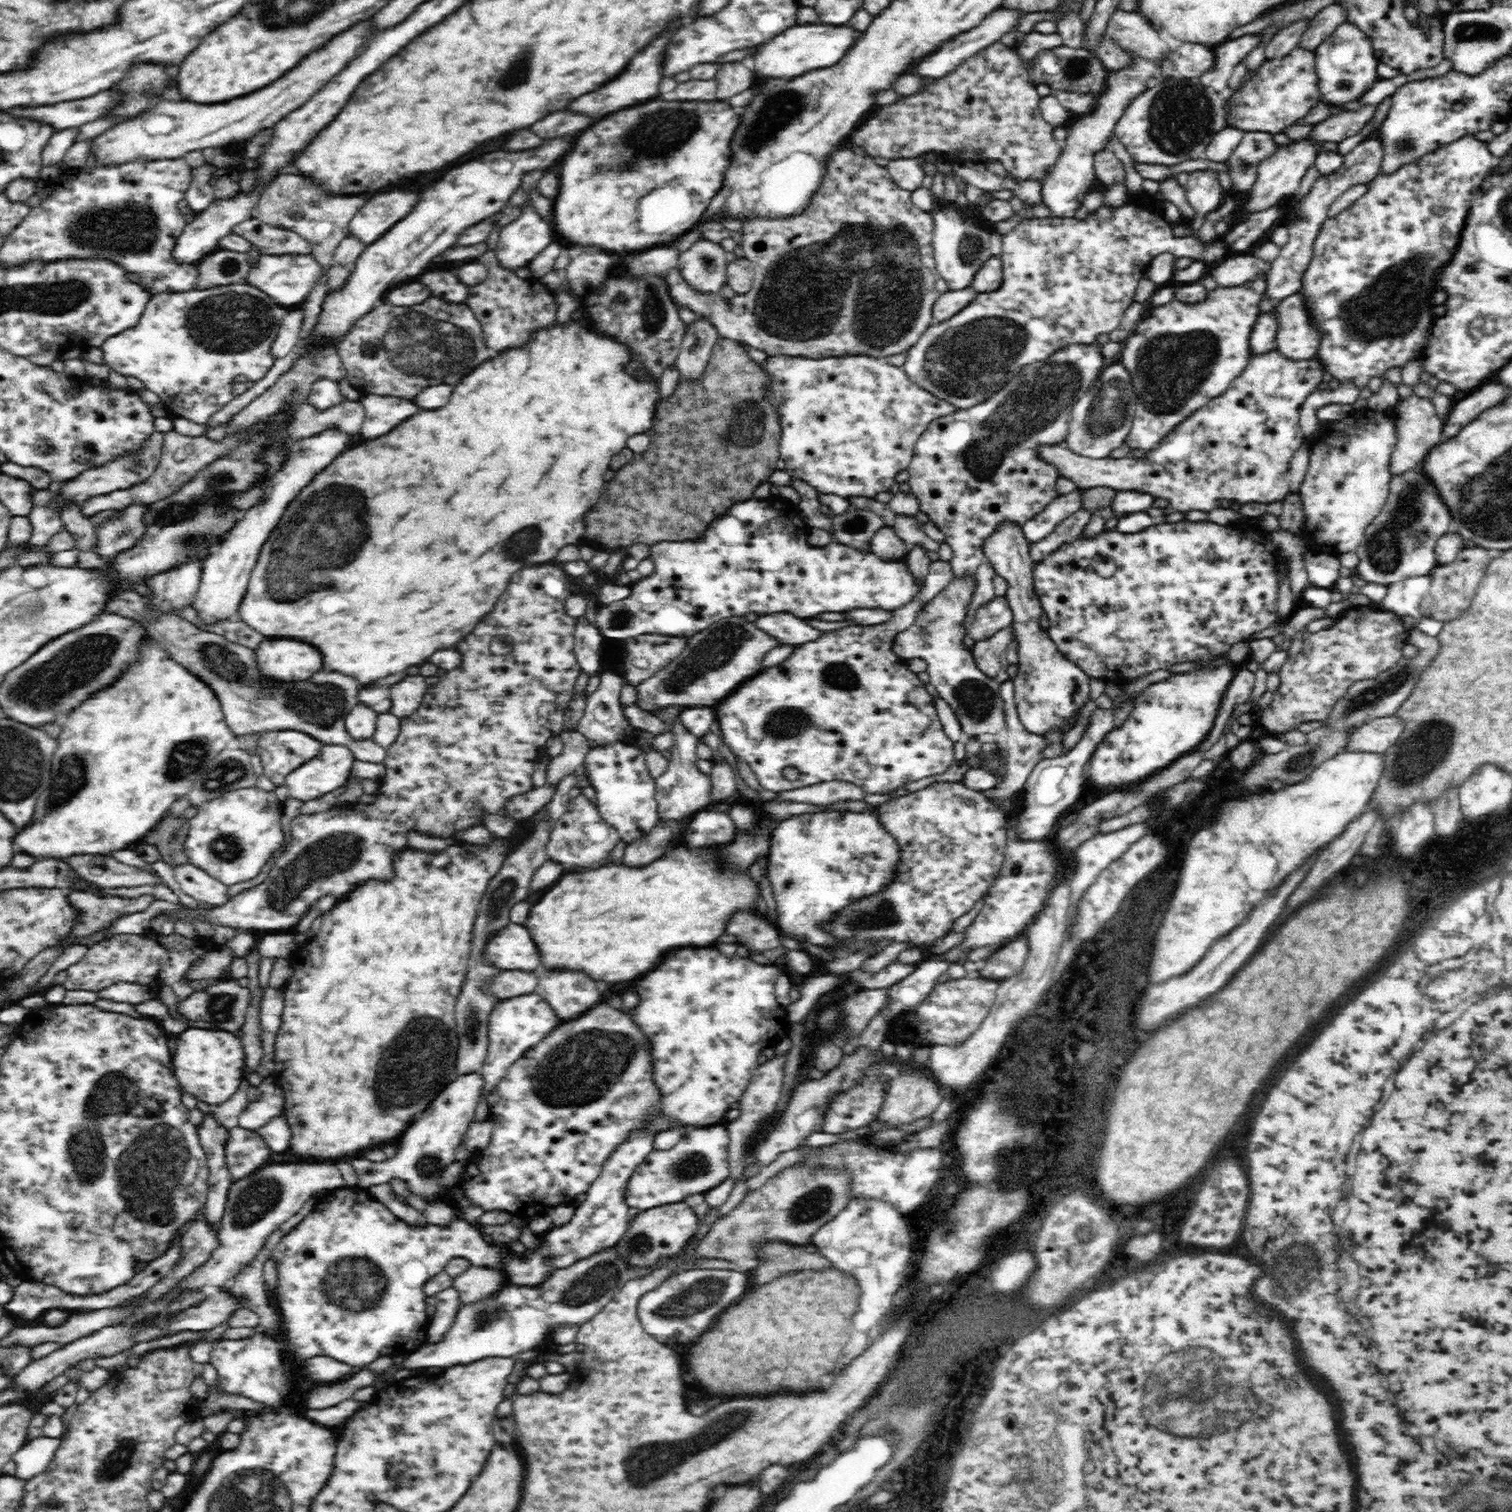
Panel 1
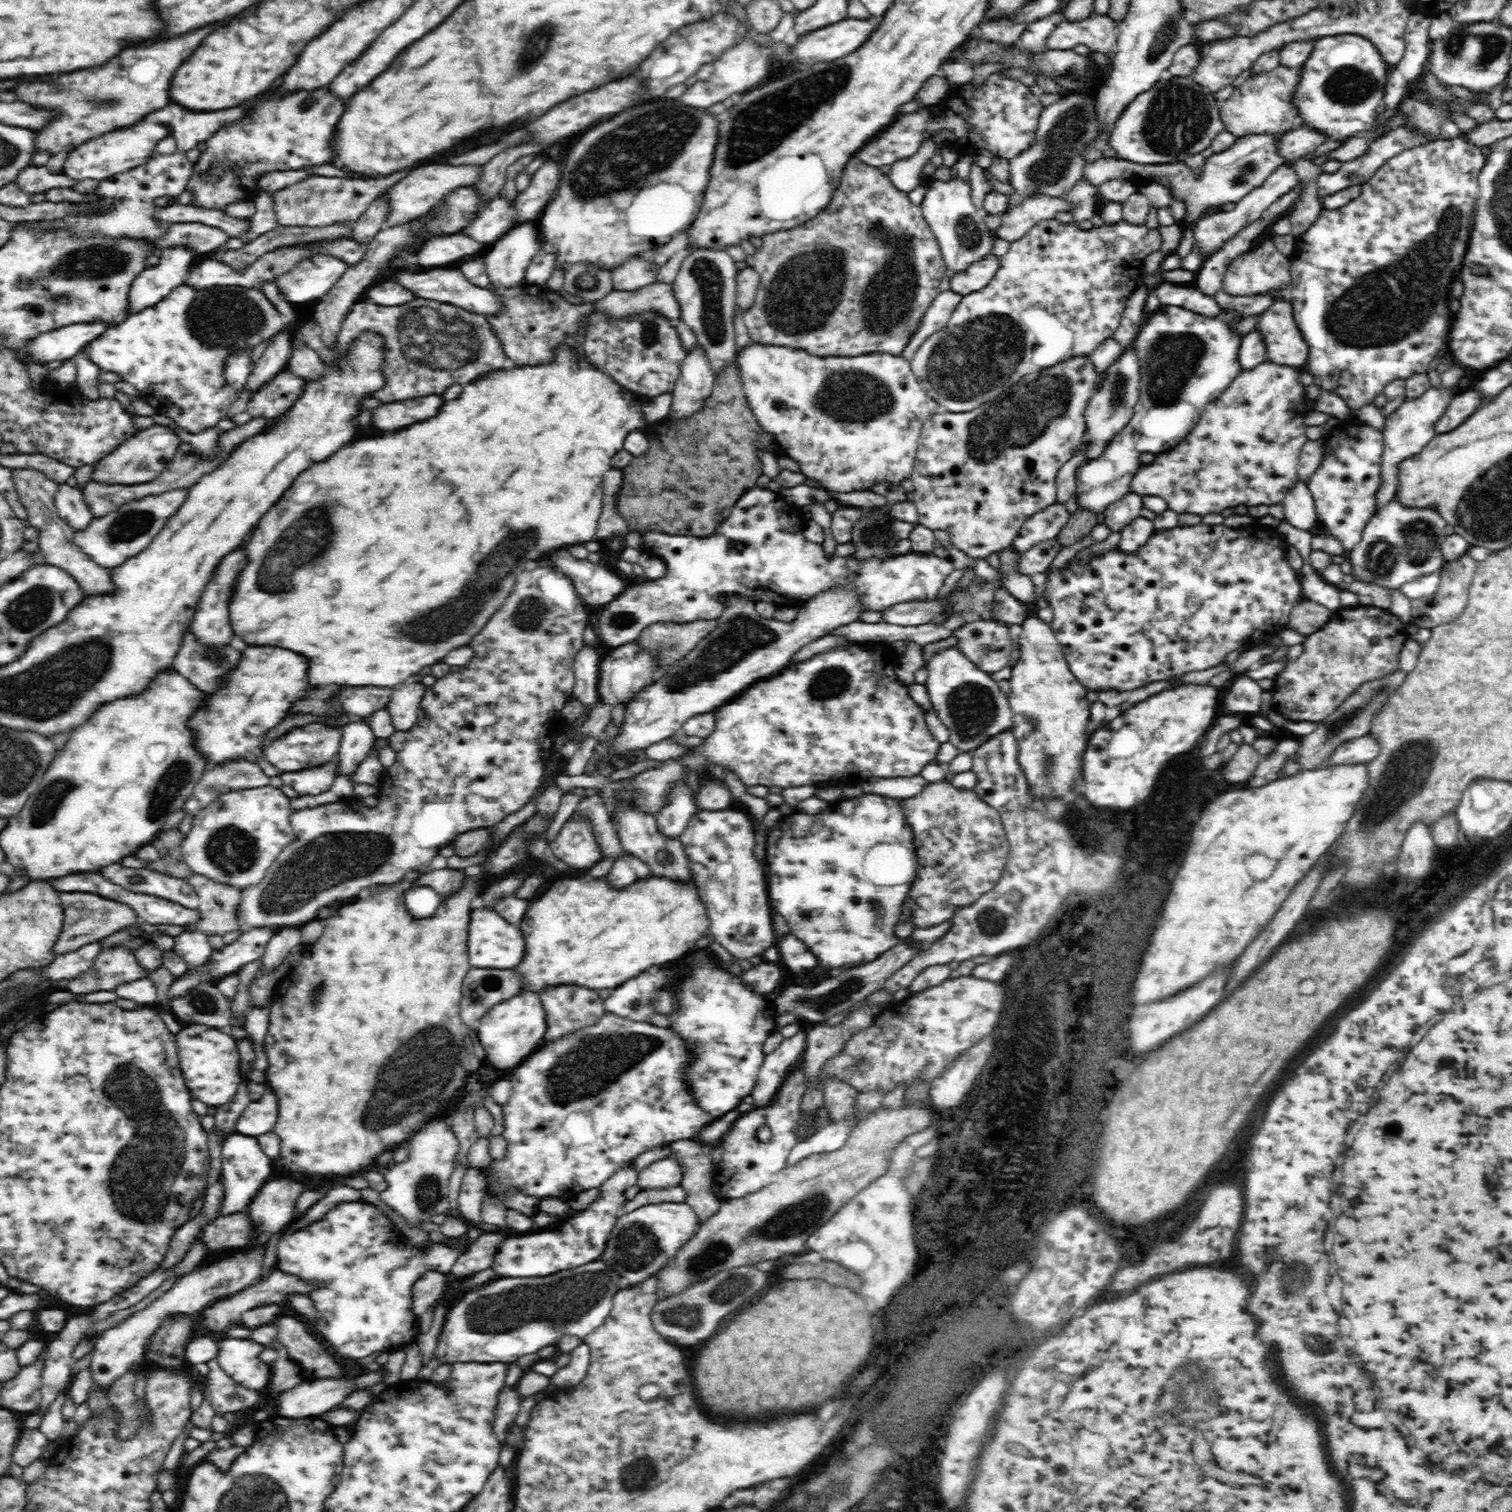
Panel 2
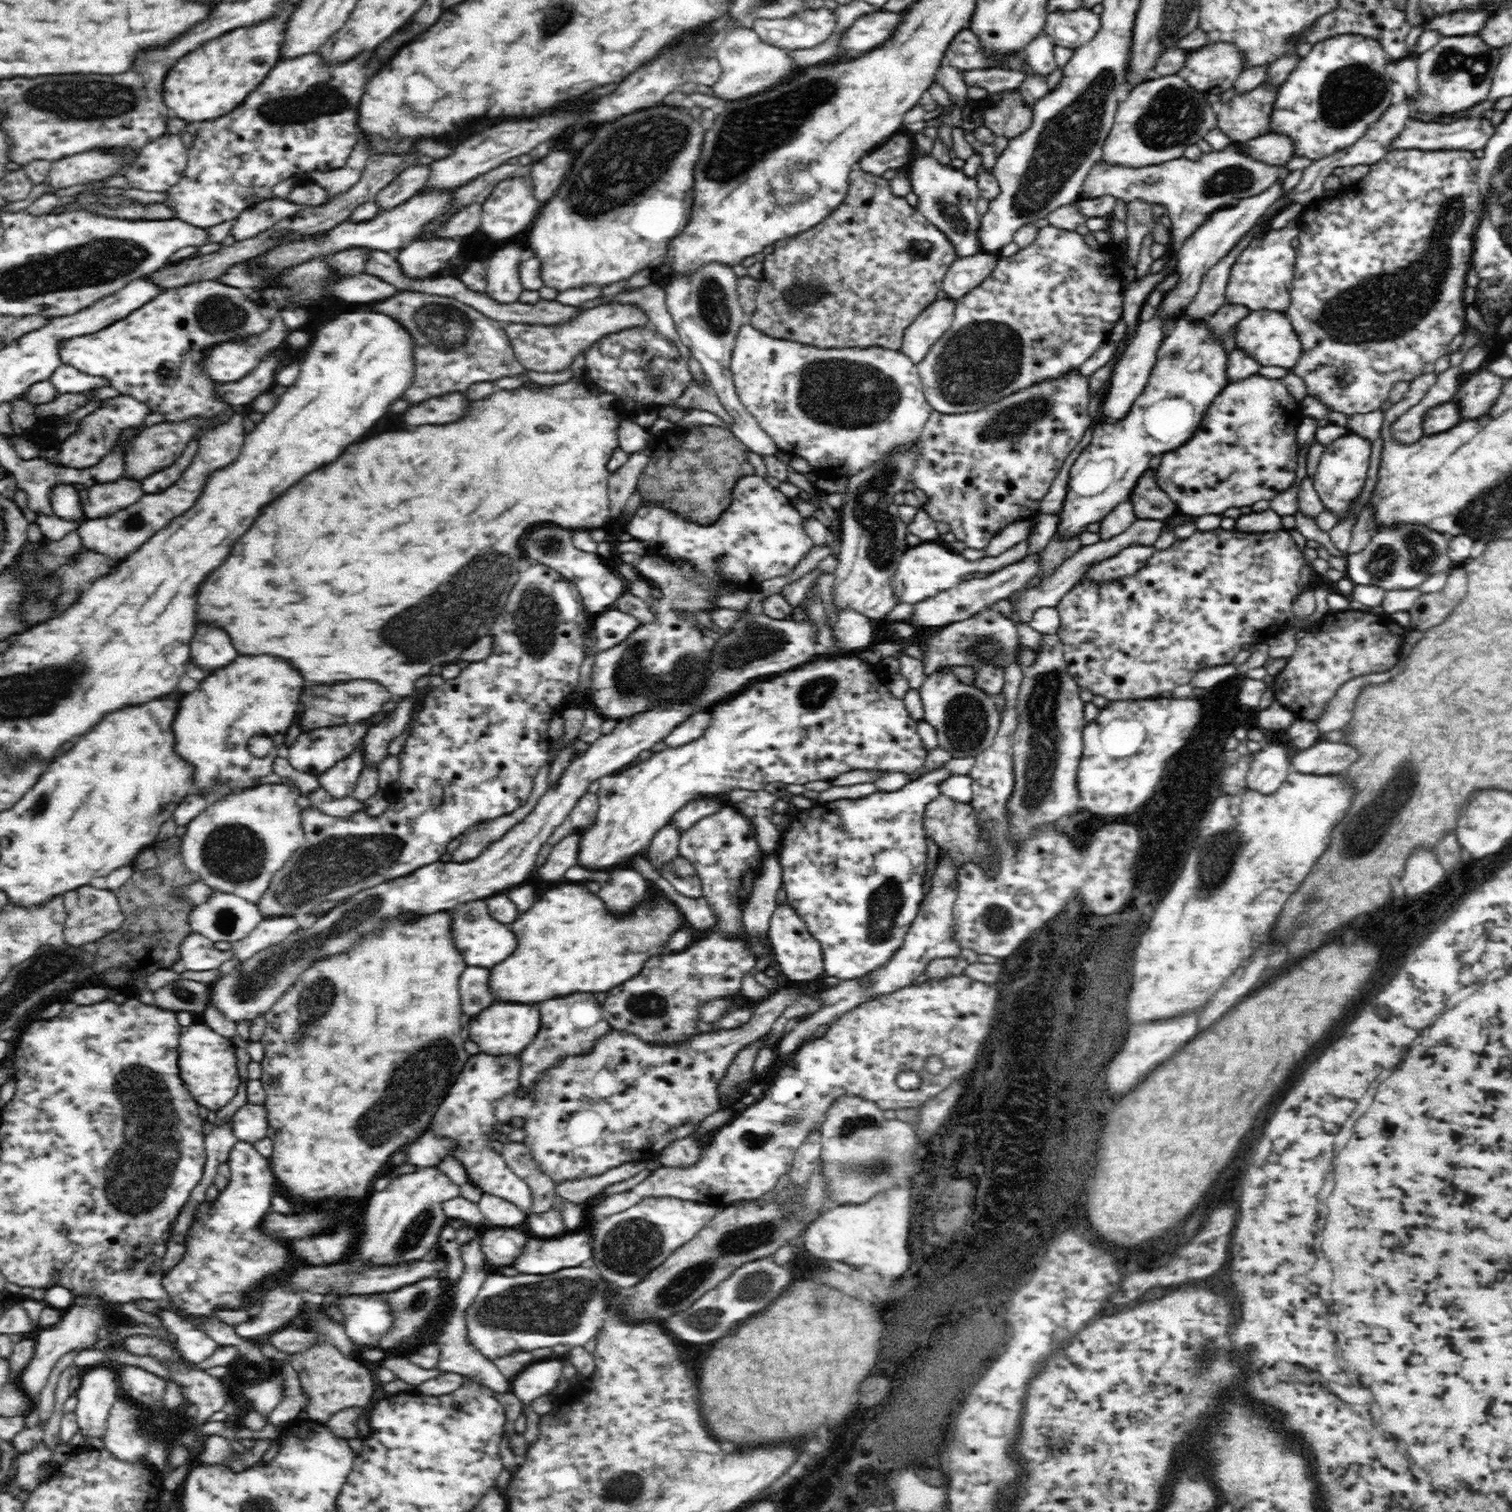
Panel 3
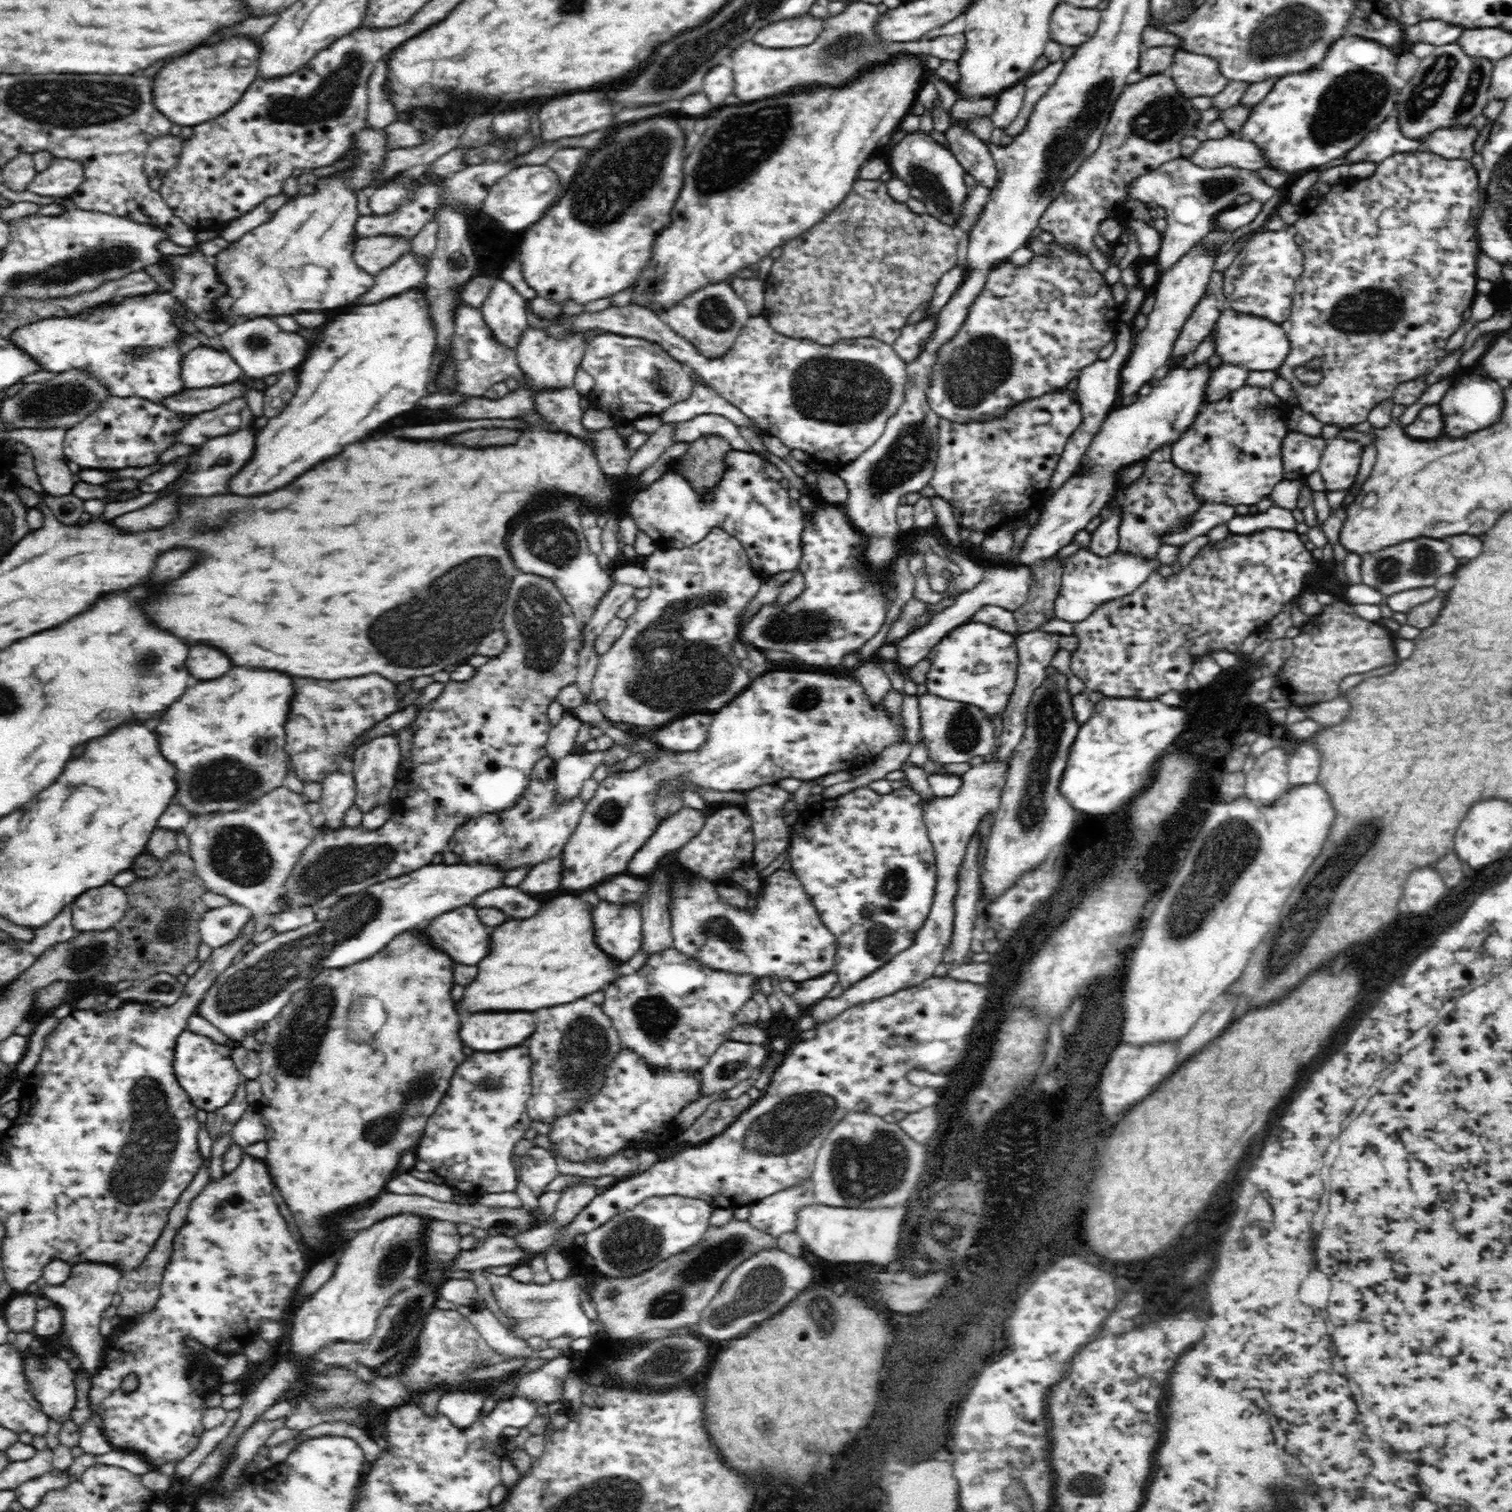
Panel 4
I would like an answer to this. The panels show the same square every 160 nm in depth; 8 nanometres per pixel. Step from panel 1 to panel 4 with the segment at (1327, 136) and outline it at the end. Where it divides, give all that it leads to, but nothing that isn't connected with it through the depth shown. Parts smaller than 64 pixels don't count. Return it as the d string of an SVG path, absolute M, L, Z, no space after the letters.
M1236 136L1204 140L1186 159L1190 164L1204 170L1226 168L1226 166L1242 170L1258 170L1265 166L1259 148Z

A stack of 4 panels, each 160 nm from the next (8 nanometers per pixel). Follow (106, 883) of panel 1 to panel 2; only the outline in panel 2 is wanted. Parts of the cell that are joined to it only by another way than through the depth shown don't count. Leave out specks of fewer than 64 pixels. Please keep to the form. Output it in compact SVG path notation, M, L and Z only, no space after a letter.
M116 863L106 866L102 875L133 893L149 894L180 906L195 910L199 905L198 893L188 880L174 878L145 868L130 868Z

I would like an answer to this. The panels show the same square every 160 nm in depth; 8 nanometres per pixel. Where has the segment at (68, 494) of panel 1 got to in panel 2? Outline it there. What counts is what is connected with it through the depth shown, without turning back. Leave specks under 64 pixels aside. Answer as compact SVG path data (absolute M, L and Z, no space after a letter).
M154 424L138 431L132 438L128 438L128 440L119 444L112 452L96 462L93 466L91 479L108 484L122 483L129 485L154 480L170 464L170 461L156 462L156 454L154 454L154 444L164 448L164 430L166 430L164 425Z

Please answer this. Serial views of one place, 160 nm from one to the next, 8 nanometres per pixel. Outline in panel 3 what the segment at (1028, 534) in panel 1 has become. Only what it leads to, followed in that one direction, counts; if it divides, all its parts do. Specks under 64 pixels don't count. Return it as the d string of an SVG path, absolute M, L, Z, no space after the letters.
M1028 539L1022 540L1020 544L1016 544L1014 548L1006 550L1006 552L1003 552L998 556L984 556L984 558L976 561L966 560L961 554L952 552L948 546L943 546L942 544L933 541L928 543L921 542L921 544L909 548L902 555L895 577L894 589L897 590L900 603L919 603L936 596L938 593L958 586L960 581L962 581L962 577L968 573L984 572L990 574L1004 568L1005 566L1023 560L1027 554Z

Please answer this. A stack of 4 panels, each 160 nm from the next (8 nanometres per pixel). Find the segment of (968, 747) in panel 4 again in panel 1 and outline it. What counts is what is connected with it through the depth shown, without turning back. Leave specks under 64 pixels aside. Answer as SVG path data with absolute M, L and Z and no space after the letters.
M954 579L953 582L944 588L938 596L934 596L918 614L914 624L908 629L900 631L893 642L893 653L902 659L921 658L926 661L927 673L929 674L929 683L936 688L938 698L946 700L946 704L952 708L958 724L962 726L962 737L978 738L982 734L997 735L1006 728L1006 710L1004 710L1004 700L1000 696L1000 683L995 677L989 677L984 674L976 664L971 651L966 649L963 643L964 636L968 632L961 626L965 613L965 604L970 600L973 593L974 579Z

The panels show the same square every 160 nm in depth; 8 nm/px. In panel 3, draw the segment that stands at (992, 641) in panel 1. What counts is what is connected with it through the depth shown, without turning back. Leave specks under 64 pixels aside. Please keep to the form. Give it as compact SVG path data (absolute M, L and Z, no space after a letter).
M988 607L969 616L966 620L946 625L936 636L926 639L923 643L924 656L921 660L923 671L928 675L934 674L936 670L946 666L970 666L970 664L974 664L974 658L969 654L969 648L978 641L978 638L993 638L994 641L998 641L1004 647L1001 657L998 658L998 662L1002 662L1004 666L1010 662L1013 652L1019 645L1016 624L1006 616L1002 616L1000 612L992 610L992 607Z

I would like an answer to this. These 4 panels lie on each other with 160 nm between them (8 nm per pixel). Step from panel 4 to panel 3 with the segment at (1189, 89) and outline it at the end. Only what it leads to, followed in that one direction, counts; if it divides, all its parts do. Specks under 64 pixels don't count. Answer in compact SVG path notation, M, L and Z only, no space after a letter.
M1216 42L1188 51L1177 75L1201 94L1220 95L1232 88L1242 71L1243 58L1239 50L1226 42Z

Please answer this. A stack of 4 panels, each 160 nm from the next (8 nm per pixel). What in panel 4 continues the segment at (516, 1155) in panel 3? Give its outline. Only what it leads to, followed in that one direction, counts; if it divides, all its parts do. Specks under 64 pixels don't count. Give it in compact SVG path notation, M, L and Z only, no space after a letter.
M535 1146L520 1157L519 1178L536 1196L542 1194L541 1190L559 1175L555 1159L556 1155L549 1150Z

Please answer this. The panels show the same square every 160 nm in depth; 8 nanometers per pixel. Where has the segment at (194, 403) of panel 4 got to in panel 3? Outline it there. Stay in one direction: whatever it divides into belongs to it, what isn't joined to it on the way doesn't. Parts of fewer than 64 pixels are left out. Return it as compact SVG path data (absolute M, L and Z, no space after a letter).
M273 358L266 359L249 374L244 375L244 378L216 385L213 396L230 406L240 406L250 404L257 396L270 391L275 385L273 376L279 364Z

